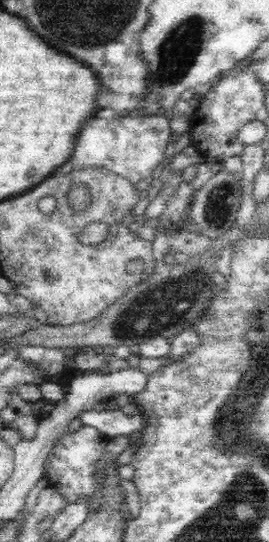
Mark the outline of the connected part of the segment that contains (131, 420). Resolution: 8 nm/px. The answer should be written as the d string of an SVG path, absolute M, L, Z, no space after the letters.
M95 409L86 410L78 416L83 424L96 427L98 431L110 435L110 437L120 435L130 435L135 431L142 431L147 424L146 415L141 411L139 414L125 415L121 409L106 410L101 412Z

